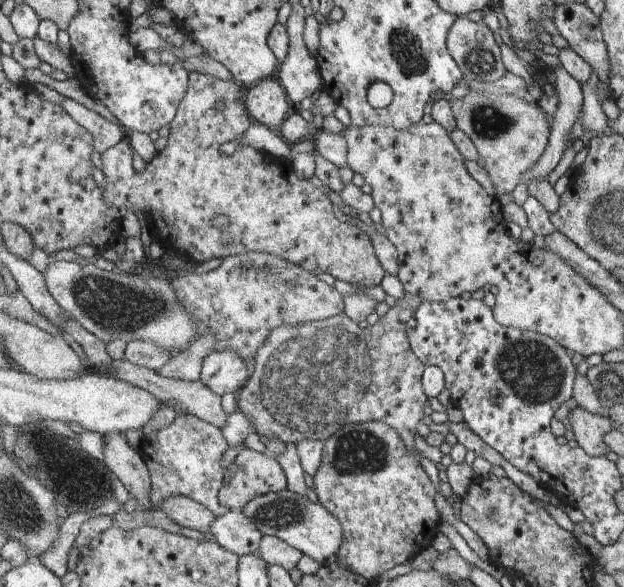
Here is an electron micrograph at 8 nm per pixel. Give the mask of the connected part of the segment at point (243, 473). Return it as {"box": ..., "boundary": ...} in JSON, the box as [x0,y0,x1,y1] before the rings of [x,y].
{"box":[221,448,288,510],"boundary":[[[245,448],[232,462],[232,466],[226,470],[225,484],[227,488],[221,490],[221,506],[229,506],[230,510],[243,509],[249,500],[256,499],[257,496],[268,494],[269,492],[280,492],[287,489],[288,478],[281,470],[280,462],[275,458],[269,458],[269,453],[260,454]]]}

